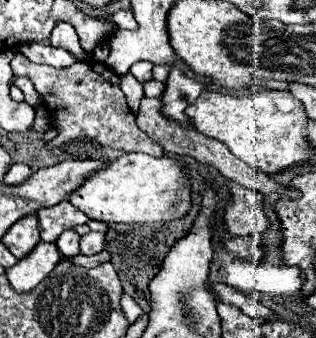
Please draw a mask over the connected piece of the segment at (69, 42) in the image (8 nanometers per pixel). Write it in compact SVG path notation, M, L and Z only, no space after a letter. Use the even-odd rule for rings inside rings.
M58 24L50 36L50 44L56 46L56 48L64 48L68 50L70 54L78 56L78 58L88 58L90 54L84 52L78 44L78 36L76 36L76 30L70 26L70 24Z

